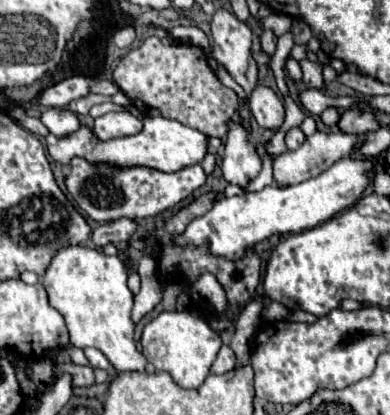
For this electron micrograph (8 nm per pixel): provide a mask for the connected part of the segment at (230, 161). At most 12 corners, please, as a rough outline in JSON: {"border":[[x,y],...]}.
{"border":[[228,123],[224,179],[246,187],[262,159],[242,123]]}

